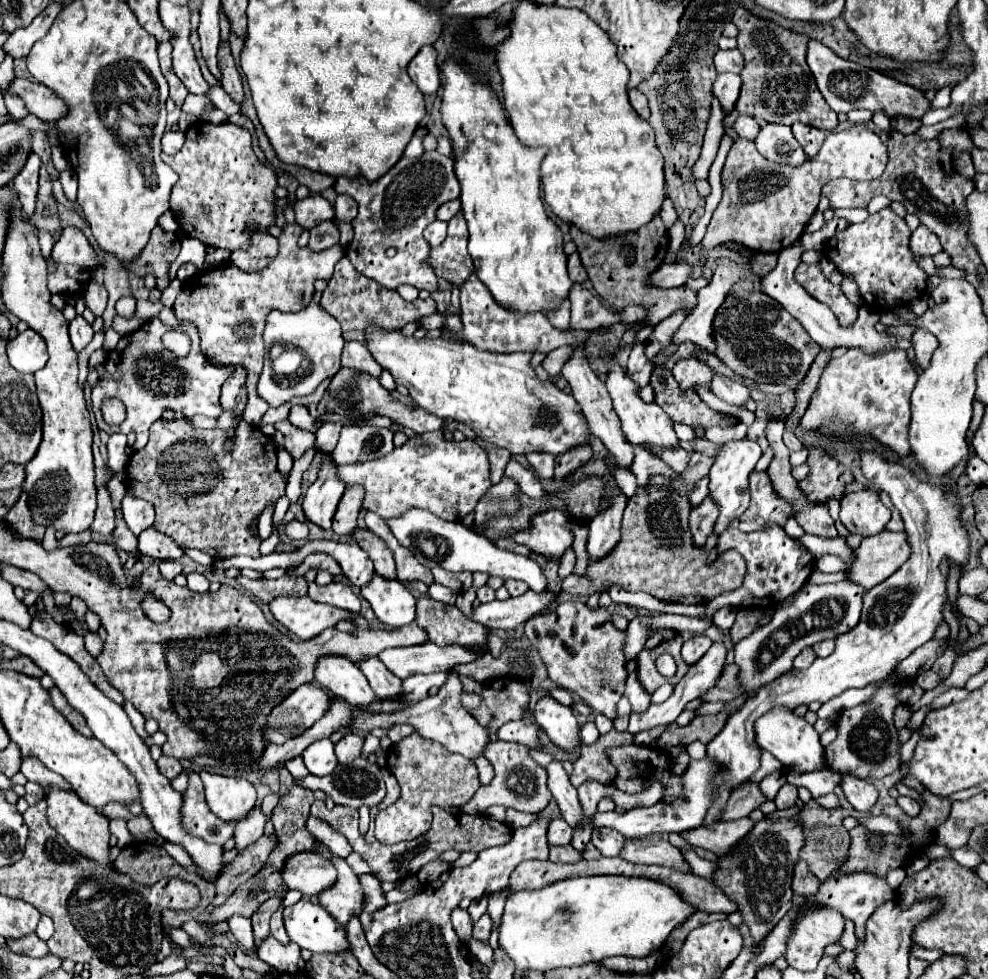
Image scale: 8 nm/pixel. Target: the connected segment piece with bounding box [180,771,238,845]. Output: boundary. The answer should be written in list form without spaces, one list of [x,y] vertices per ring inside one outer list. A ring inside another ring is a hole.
[[[190,773],[188,779],[188,789],[182,795],[184,807],[182,807],[182,823],[184,829],[206,843],[216,843],[224,845],[228,839],[234,837],[238,821],[220,821],[210,809],[204,799],[204,787],[198,777],[198,773]]]

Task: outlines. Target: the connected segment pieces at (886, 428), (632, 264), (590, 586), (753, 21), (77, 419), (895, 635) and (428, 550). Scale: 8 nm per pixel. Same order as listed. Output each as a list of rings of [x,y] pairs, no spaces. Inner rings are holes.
[[[848,349],[842,357],[832,359],[818,383],[818,389],[810,395],[808,407],[804,415],[798,421],[798,431],[818,431],[824,437],[836,437],[840,441],[850,441],[856,435],[870,435],[874,441],[878,441],[882,447],[890,449],[896,453],[900,459],[904,459],[910,453],[906,431],[908,431],[908,421],[910,421],[910,407],[908,399],[914,389],[918,375],[914,373],[914,367],[910,359],[906,359],[906,351],[896,351],[888,349],[884,353],[864,353],[862,349]]]
[[[652,217],[652,221],[644,227],[640,227],[636,233],[624,233],[624,237],[588,237],[588,233],[570,227],[572,241],[578,247],[582,265],[588,271],[588,277],[600,295],[614,311],[620,313],[620,309],[626,309],[628,305],[644,305],[648,309],[648,321],[644,325],[628,325],[620,347],[634,343],[636,333],[646,325],[658,325],[662,319],[672,315],[676,309],[694,309],[696,307],[696,293],[686,287],[676,289],[660,289],[648,283],[648,277],[664,263],[664,257],[668,253],[668,231],[660,217]]]
[[[692,451],[688,467],[676,479],[652,477],[644,489],[638,487],[634,497],[628,499],[622,517],[620,545],[616,545],[616,549],[608,553],[604,561],[598,561],[596,565],[588,561],[586,575],[570,573],[562,581],[562,591],[574,597],[590,597],[592,593],[608,593],[608,585],[616,583],[630,593],[644,591],[660,601],[698,605],[712,601],[712,597],[718,597],[720,593],[738,589],[746,573],[742,555],[730,549],[720,553],[716,561],[708,563],[706,547],[694,545],[692,531],[688,529],[688,515],[692,511],[688,493],[698,479],[708,475],[710,465],[712,457]]]
[[[740,7],[734,13],[732,23],[738,27],[738,49],[744,55],[744,71],[742,77],[742,93],[734,107],[734,111],[724,117],[724,127],[732,127],[738,115],[758,117],[764,123],[780,123],[794,125],[804,123],[816,129],[834,131],[838,127],[836,113],[828,107],[824,97],[818,93],[814,75],[806,63],[806,45],[810,41],[808,35],[792,33],[776,23],[760,19]]]
[[[20,207],[12,211],[10,229],[2,253],[4,285],[2,297],[10,313],[20,321],[26,321],[30,329],[40,333],[48,345],[48,363],[34,373],[38,401],[42,407],[42,443],[36,455],[26,465],[26,481],[22,485],[30,495],[30,511],[36,523],[54,525],[66,533],[86,531],[96,511],[96,487],[94,487],[94,463],[92,463],[92,429],[84,403],[84,391],[78,385],[76,351],[70,345],[68,321],[50,303],[46,287],[46,261],[40,253],[38,231],[22,217]]]
[[[870,451],[862,453],[862,473],[874,489],[888,491],[894,507],[904,519],[912,555],[884,583],[866,591],[860,623],[856,629],[852,629],[852,633],[838,637],[832,655],[816,659],[808,669],[792,669],[772,683],[760,687],[754,697],[748,697],[746,703],[734,715],[730,715],[724,729],[708,743],[706,755],[718,763],[724,783],[712,787],[712,805],[704,817],[704,825],[712,825],[714,821],[722,819],[720,813],[724,813],[732,789],[742,785],[760,767],[762,749],[756,745],[754,721],[774,707],[796,709],[798,705],[810,705],[812,701],[826,703],[850,687],[864,687],[872,681],[882,681],[916,647],[930,641],[942,621],[946,573],[940,571],[940,563],[954,561],[964,565],[968,561],[968,537],[966,527],[958,519],[958,497],[954,493],[944,493],[930,481],[918,481],[906,467],[888,463]]]
[[[412,509],[398,519],[386,521],[396,535],[396,539],[412,551],[412,555],[426,567],[442,567],[446,571],[484,571],[488,575],[498,575],[502,579],[520,579],[528,583],[532,591],[546,589],[546,577],[542,575],[540,565],[526,555],[518,555],[506,549],[498,549],[490,539],[484,535],[474,533],[472,529],[464,527],[460,521],[444,521],[434,513],[426,513],[424,509]]]

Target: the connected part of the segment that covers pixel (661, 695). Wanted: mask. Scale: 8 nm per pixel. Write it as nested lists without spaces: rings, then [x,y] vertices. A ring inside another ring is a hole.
[[[666,683],[659,687],[651,698],[652,704],[660,704],[666,701],[674,691],[674,686],[671,683]]]

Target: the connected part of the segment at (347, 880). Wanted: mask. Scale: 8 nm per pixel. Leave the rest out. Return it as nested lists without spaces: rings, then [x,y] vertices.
[[[332,857],[332,865],[336,865],[338,877],[336,885],[332,889],[324,889],[318,897],[318,905],[324,907],[338,923],[344,923],[350,919],[352,913],[362,911],[362,887],[358,883],[356,873],[348,867],[348,863],[342,857]]]

